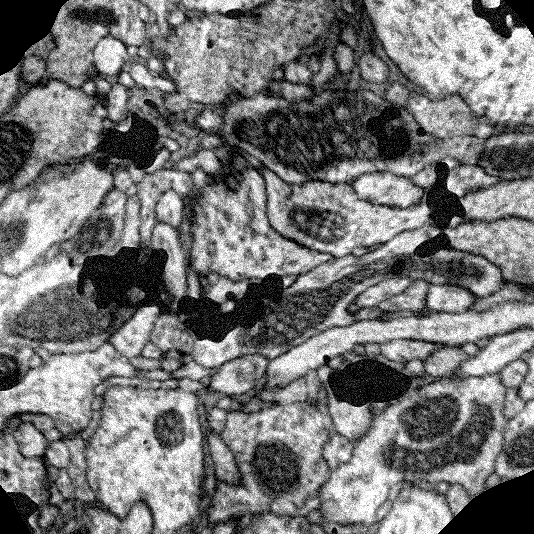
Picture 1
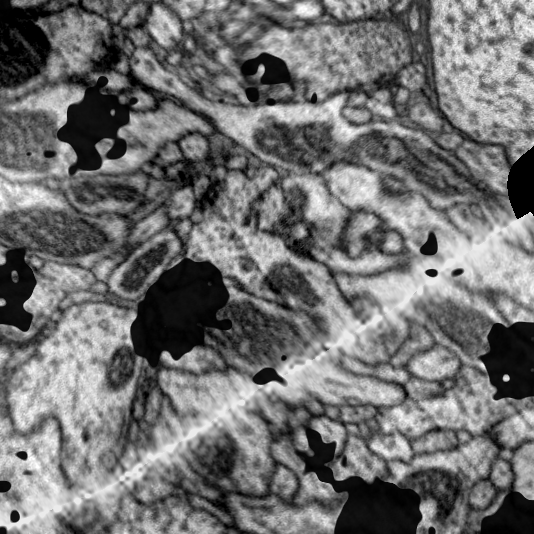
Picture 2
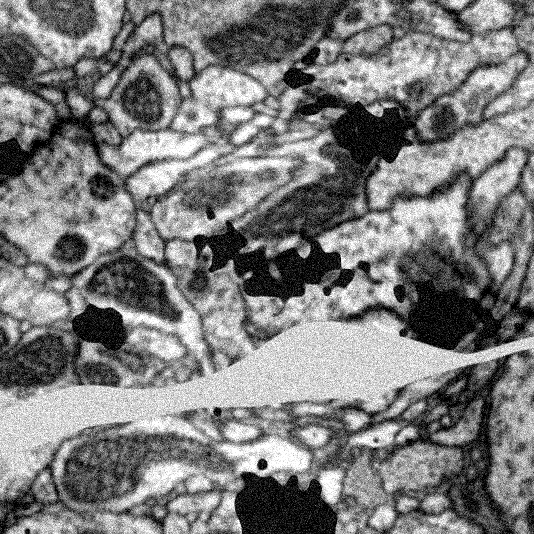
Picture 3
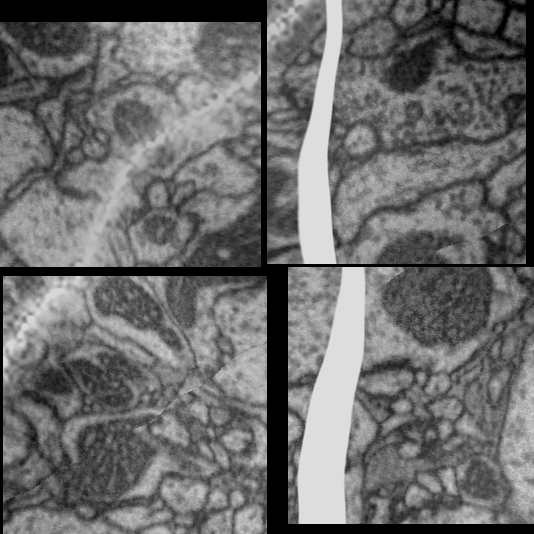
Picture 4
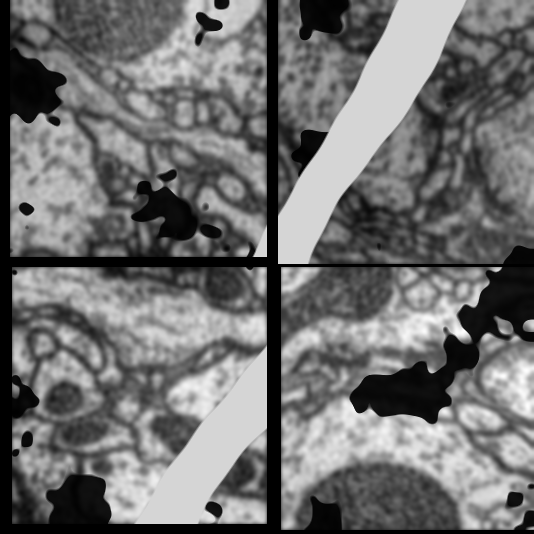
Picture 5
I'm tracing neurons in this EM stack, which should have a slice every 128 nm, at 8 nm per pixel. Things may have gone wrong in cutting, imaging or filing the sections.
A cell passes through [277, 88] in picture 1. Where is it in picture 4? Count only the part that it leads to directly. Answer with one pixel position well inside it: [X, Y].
[438, 384]

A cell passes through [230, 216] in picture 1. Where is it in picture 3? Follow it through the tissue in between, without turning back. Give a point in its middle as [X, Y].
[329, 192]

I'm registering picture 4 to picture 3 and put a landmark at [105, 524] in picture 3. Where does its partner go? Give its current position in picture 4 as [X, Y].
[84, 527]

